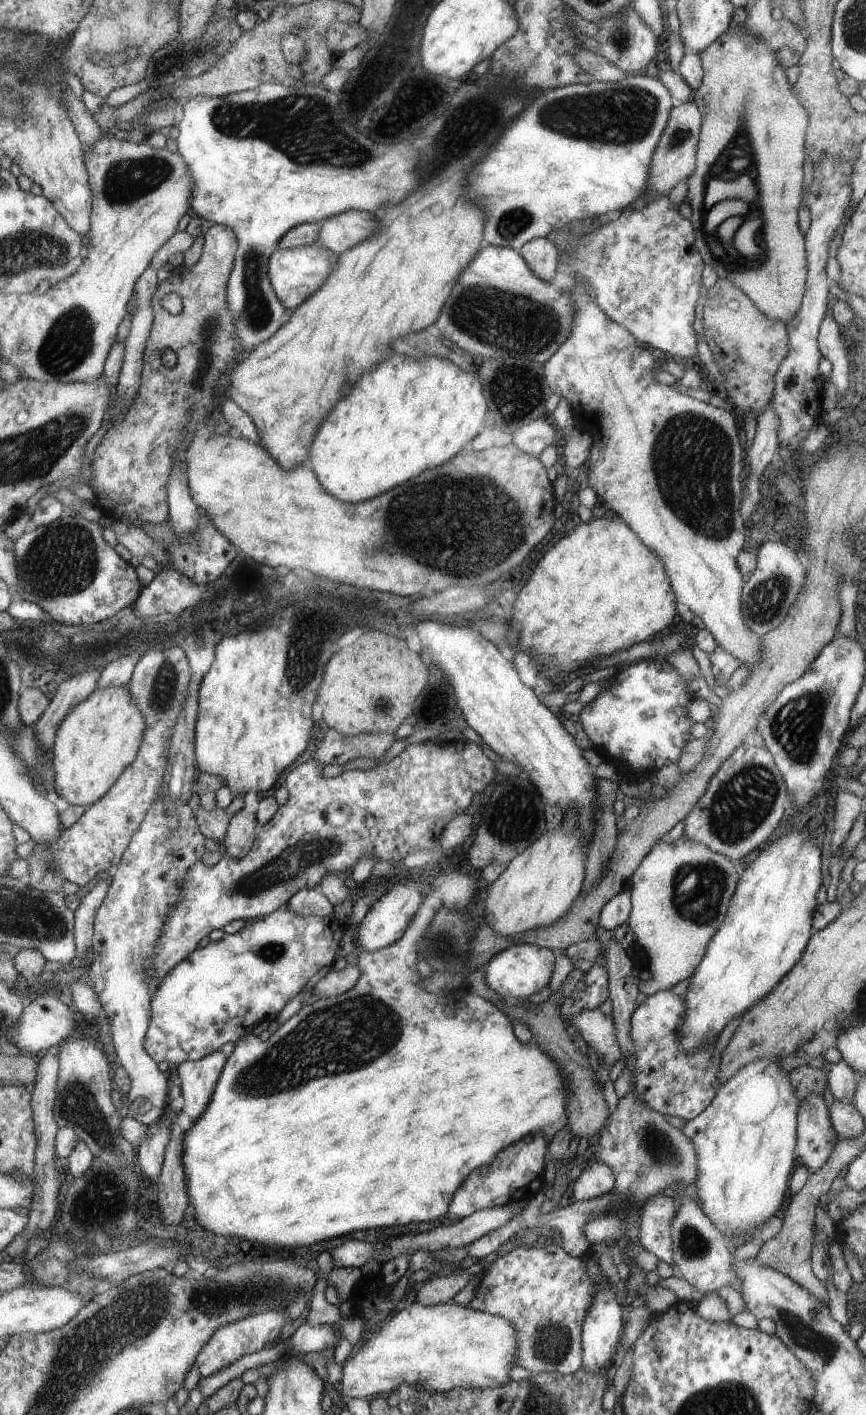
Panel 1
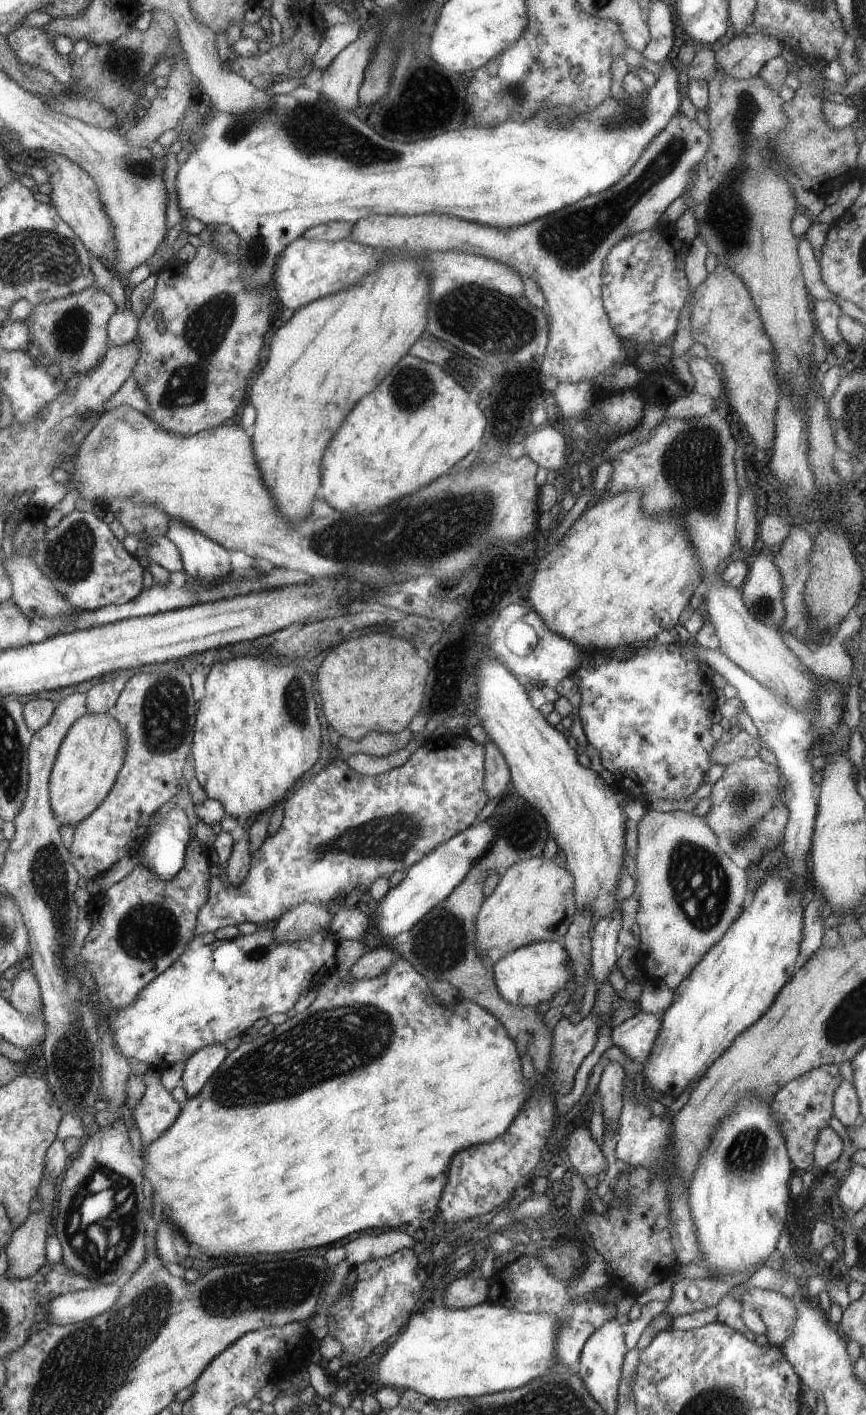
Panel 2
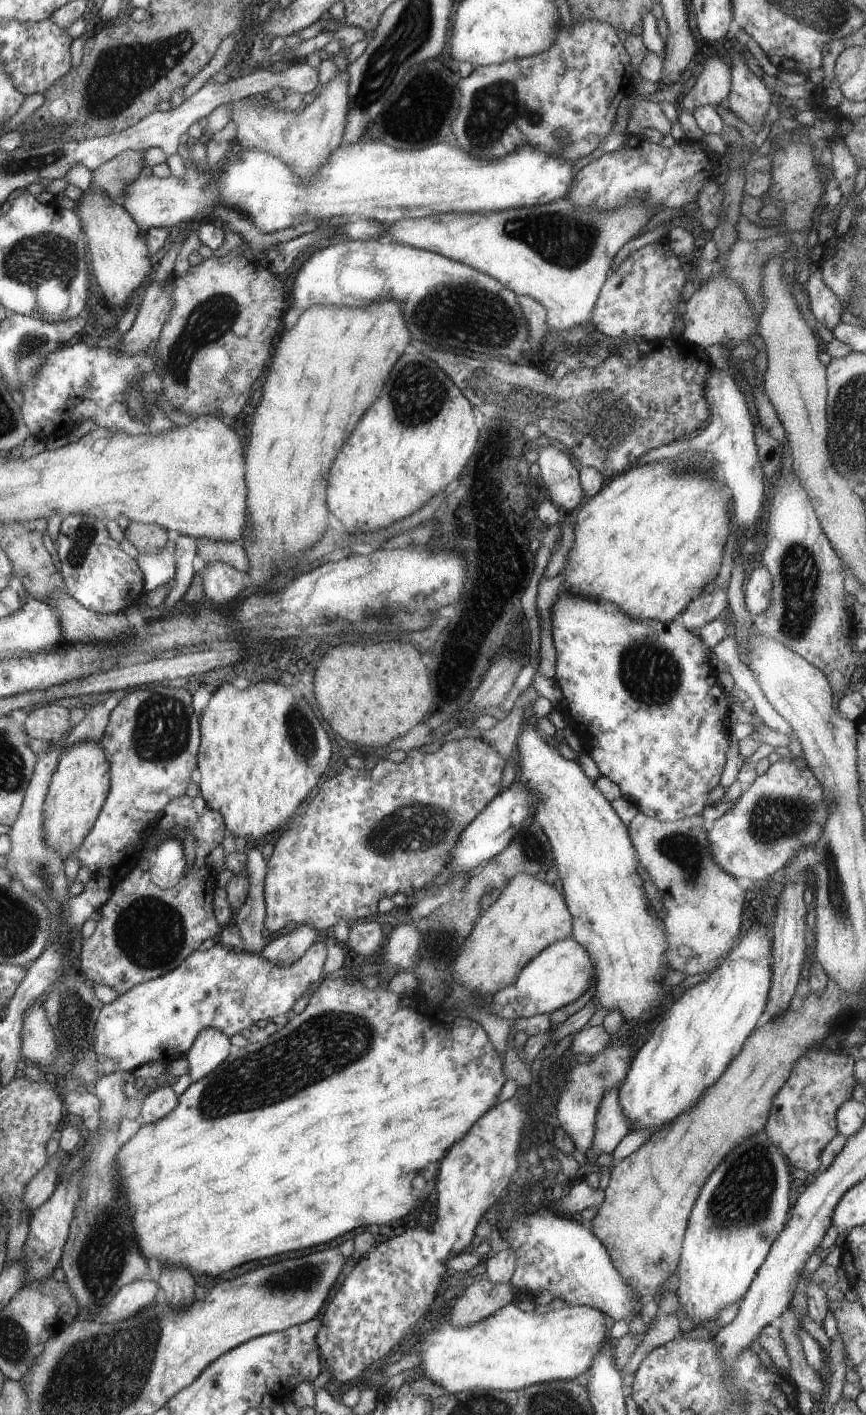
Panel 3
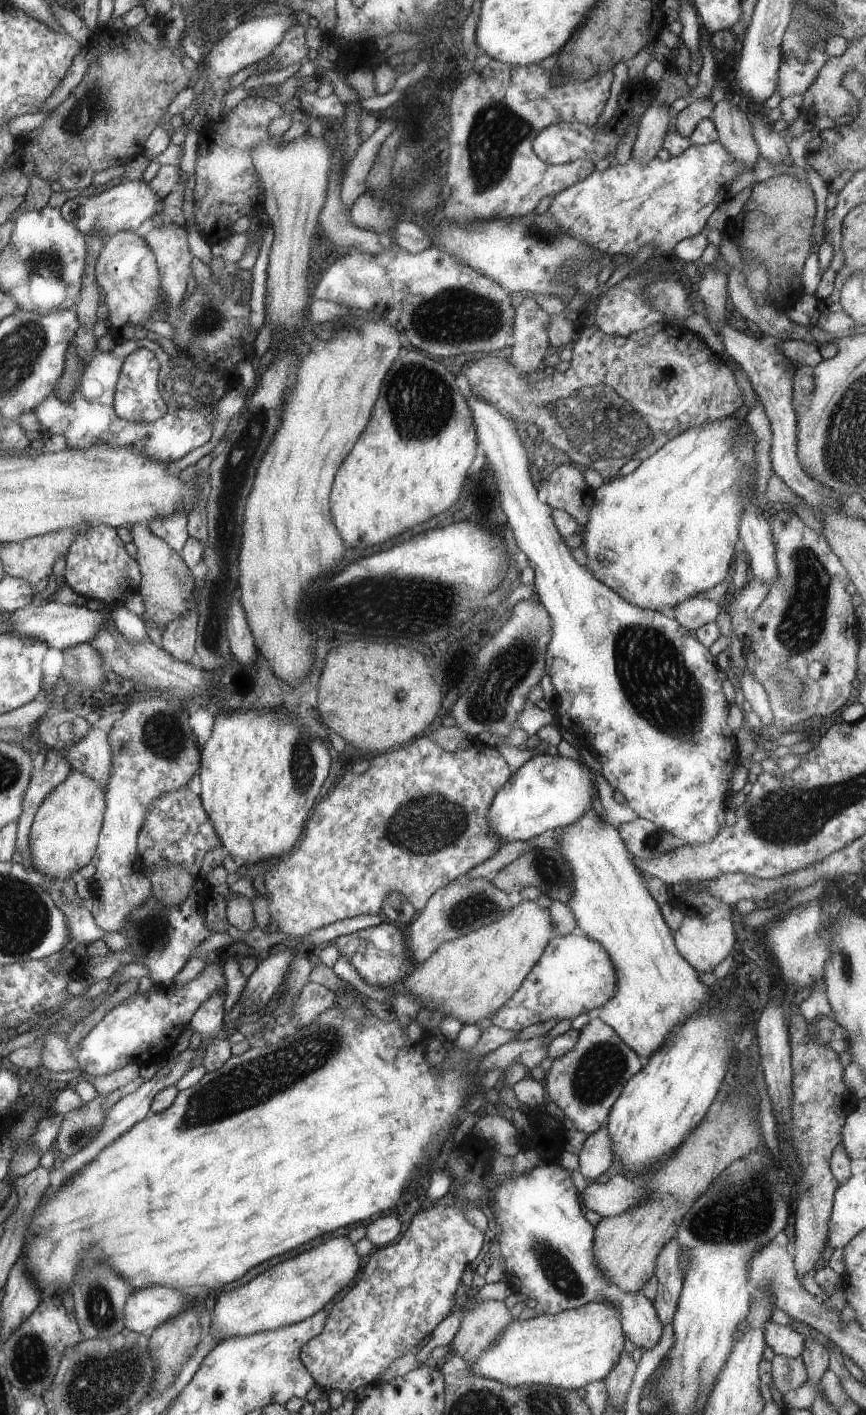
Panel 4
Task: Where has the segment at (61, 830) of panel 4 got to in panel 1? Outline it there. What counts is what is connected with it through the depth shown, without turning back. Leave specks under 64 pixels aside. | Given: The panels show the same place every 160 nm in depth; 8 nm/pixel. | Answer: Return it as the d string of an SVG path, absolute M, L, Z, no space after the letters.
M127 685L96 688L84 702L68 712L56 731L52 758L54 772L56 772L53 795L63 798L72 806L75 804L86 806L86 809L100 801L113 788L118 777L136 760L146 728L148 724L146 724L144 712L137 703L133 702L133 696L129 694Z

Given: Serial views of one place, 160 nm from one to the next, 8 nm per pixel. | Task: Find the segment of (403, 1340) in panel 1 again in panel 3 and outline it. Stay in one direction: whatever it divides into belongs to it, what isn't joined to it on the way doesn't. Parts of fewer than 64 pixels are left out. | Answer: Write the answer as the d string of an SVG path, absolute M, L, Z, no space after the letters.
M508 1303L502 1310L499 1310L496 1314L490 1315L488 1318L483 1319L479 1323L470 1325L467 1327L457 1327L452 1323L442 1324L440 1328L436 1328L430 1332L422 1342L417 1342L412 1349L406 1347L404 1354L413 1352L416 1346L420 1346L420 1354L422 1354L422 1364L418 1366L414 1371L410 1373L411 1377L418 1377L424 1375L427 1379L435 1382L435 1385L442 1385L443 1389L448 1392L460 1392L460 1390L472 1390L472 1388L496 1388L496 1390L522 1390L530 1384L542 1384L542 1382L552 1381L574 1381L577 1376L586 1374L587 1370L593 1365L595 1355L599 1353L605 1341L610 1338L610 1328L612 1327L612 1320L610 1320L607 1314L604 1314L601 1310L594 1307L585 1307L584 1305L566 1305L564 1308L554 1308L549 1313L537 1314L534 1311L523 1312L522 1310L512 1306Z

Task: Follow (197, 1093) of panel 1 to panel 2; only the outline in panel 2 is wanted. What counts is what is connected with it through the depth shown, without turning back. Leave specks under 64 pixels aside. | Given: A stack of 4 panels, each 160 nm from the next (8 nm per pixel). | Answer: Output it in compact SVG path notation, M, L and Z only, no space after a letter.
M224 1044L208 1045L197 1050L185 1062L181 1086L187 1092L188 1098L195 1097L196 1093L203 1089L206 1081L214 1077L216 1070L229 1053Z

